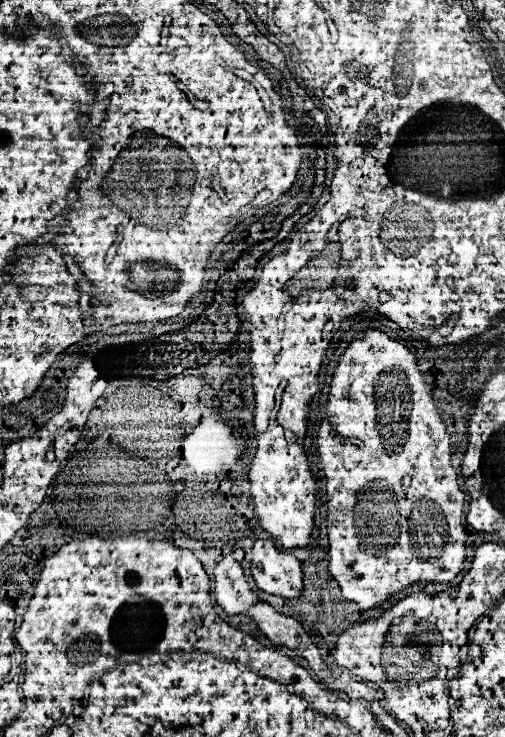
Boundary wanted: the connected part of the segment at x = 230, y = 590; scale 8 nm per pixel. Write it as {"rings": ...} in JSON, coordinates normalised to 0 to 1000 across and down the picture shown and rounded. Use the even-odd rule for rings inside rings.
{"rings":[[[444,754],[424,771],[424,811],[448,833],[487,833],[491,822],[515,814],[459,754]]]}

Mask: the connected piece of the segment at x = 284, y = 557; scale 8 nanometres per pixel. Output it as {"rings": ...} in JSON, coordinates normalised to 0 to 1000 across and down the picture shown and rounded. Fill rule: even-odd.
{"rings":[[[535,733],[503,735],[495,773],[507,795],[531,806],[586,811],[598,801],[594,760],[570,749],[547,746]]]}

